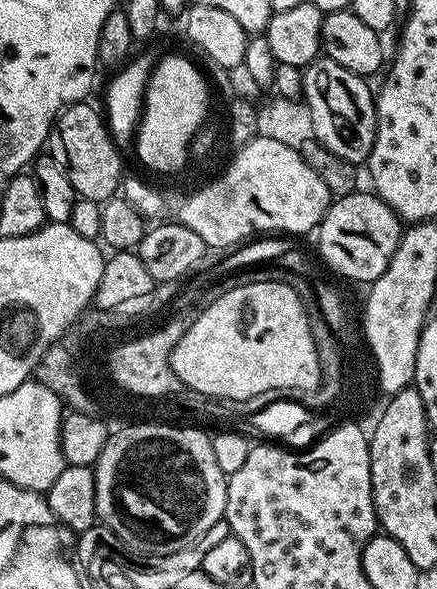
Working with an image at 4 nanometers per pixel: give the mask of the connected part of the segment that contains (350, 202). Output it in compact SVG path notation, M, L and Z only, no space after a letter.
M357 189L348 196L335 198L316 228L318 251L323 261L336 274L363 285L375 283L384 269L388 269L404 230L398 214L377 193L367 191Z

